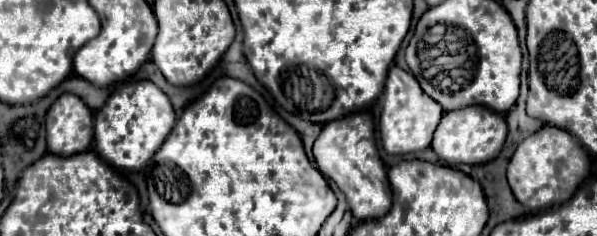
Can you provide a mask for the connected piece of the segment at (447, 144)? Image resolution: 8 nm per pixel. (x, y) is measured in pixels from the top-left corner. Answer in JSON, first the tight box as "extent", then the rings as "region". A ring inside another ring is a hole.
{"extent":[431,107,507,165],"region":[[[465,107],[459,111],[443,113],[443,119],[433,135],[431,149],[447,165],[459,165],[459,163],[479,165],[495,159],[501,153],[505,137],[507,137],[507,123],[499,113],[487,107]]]}

